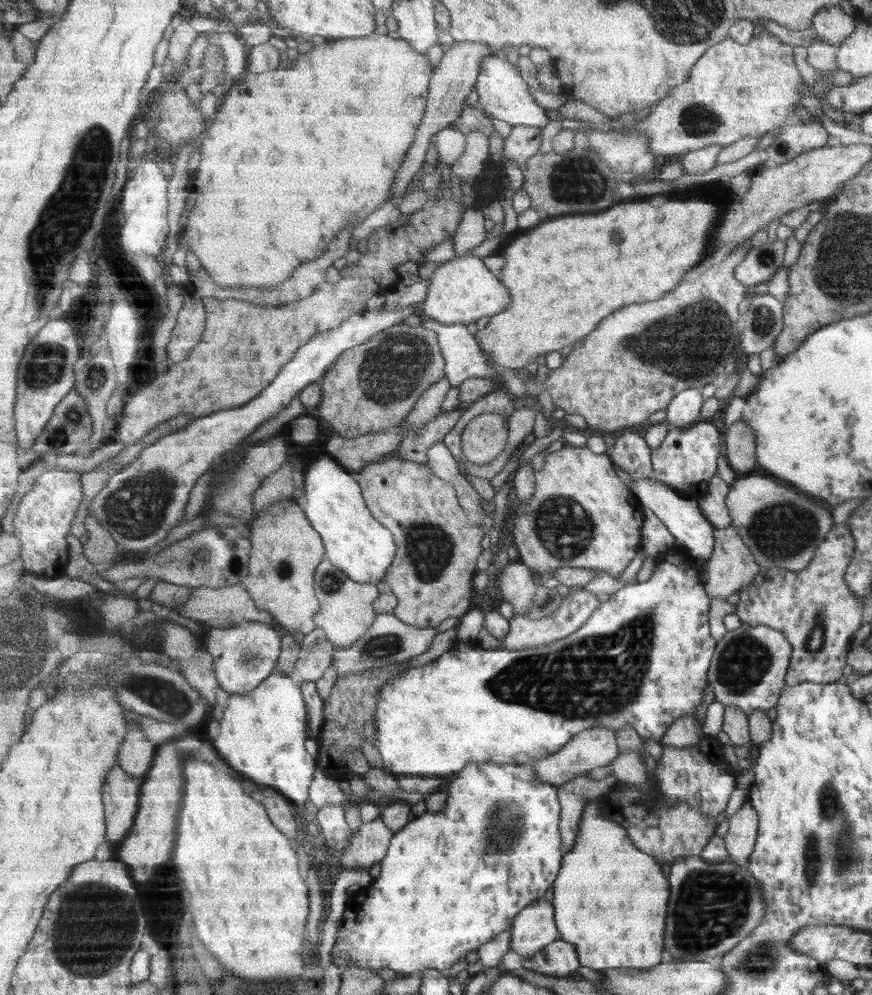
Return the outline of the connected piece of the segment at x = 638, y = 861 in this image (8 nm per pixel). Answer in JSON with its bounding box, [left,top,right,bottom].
[552,800,671,972]

